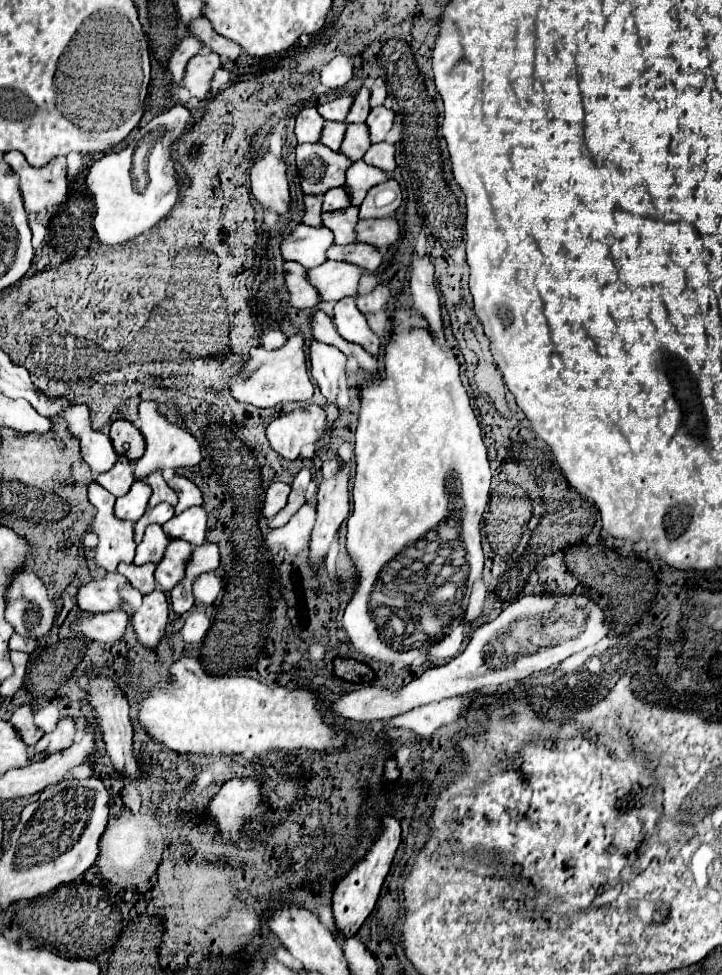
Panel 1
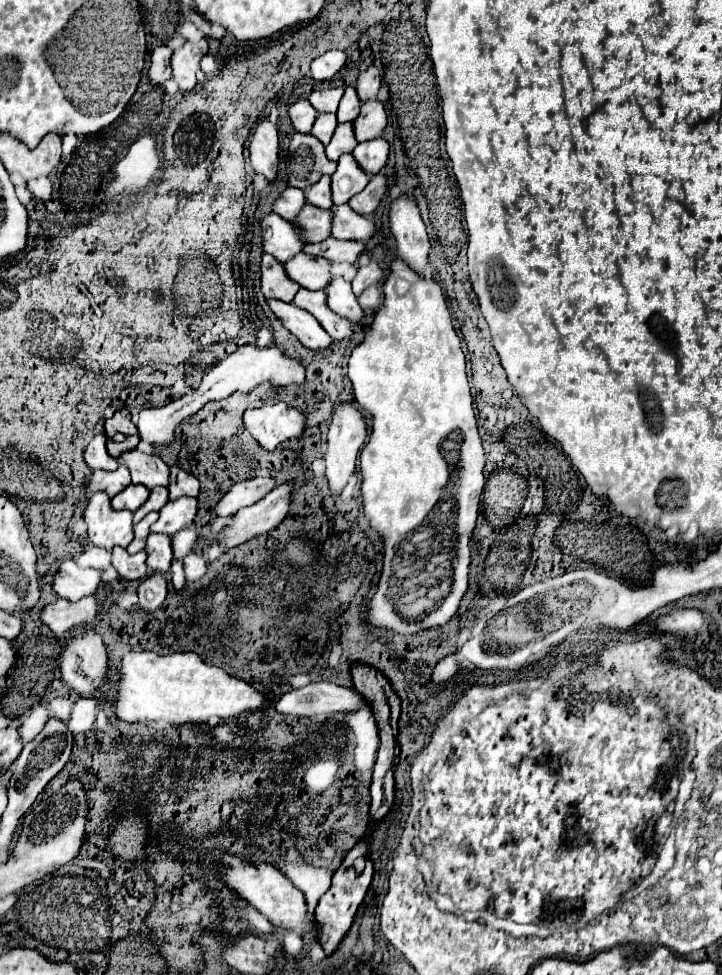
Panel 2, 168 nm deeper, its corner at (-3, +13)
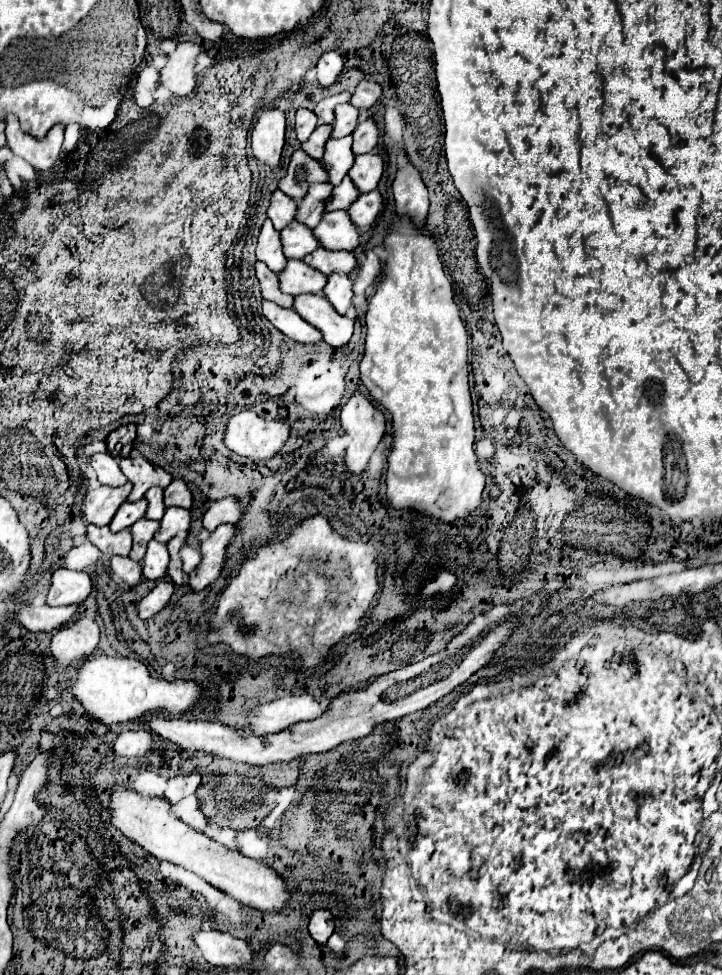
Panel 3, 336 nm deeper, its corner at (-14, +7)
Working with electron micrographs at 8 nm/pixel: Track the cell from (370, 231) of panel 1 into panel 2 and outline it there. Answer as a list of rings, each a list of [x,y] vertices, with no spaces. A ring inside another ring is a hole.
[[[347,204],[331,206],[333,210],[333,238],[339,240],[369,240],[375,232],[371,218],[355,214]]]

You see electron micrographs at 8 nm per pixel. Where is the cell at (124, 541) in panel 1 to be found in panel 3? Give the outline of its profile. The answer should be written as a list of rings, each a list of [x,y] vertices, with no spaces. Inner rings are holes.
[[[88,524],[88,532],[86,536],[90,538],[90,542],[94,546],[100,548],[100,552],[104,552],[106,556],[128,556],[132,550],[132,532],[128,528],[120,530],[120,532],[112,532],[108,526],[94,526]]]

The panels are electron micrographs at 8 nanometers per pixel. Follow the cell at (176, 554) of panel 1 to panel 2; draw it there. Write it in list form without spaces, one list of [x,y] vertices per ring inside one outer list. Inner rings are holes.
[[[149,534],[145,552],[147,552],[147,566],[151,570],[161,574],[169,570],[173,550],[171,550],[171,538],[167,534]]]

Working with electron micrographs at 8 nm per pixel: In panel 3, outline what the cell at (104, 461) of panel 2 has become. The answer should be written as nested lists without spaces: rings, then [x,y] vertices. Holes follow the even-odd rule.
[[[92,454],[90,458],[90,466],[96,470],[96,476],[98,476],[98,482],[100,484],[106,484],[106,486],[122,486],[126,484],[126,476],[122,474],[118,462],[108,454]]]

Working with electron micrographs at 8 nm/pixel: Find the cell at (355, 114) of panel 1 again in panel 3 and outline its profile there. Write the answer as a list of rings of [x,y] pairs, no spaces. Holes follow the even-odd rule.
[[[350,102],[340,104],[340,108],[336,108],[336,120],[334,120],[332,136],[340,138],[346,134],[352,134],[356,124],[358,124],[358,116],[360,116],[360,112]]]

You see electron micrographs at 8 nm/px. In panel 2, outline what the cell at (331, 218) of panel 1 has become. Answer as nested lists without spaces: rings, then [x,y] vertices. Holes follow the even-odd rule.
[[[305,204],[301,208],[301,214],[297,214],[297,218],[291,222],[297,224],[299,232],[303,232],[307,244],[321,242],[331,234],[331,210],[321,210],[311,204]]]

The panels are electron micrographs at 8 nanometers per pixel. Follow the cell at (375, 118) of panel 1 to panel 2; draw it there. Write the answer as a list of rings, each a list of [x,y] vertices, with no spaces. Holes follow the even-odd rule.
[[[367,100],[361,106],[359,116],[353,120],[353,132],[357,142],[365,142],[381,136],[385,124],[387,124],[387,114],[383,104],[377,100]]]

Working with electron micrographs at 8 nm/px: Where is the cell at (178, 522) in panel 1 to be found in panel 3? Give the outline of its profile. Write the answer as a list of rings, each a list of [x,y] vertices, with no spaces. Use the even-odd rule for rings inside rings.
[[[170,506],[170,508],[166,508],[166,514],[160,520],[160,530],[156,532],[154,538],[160,540],[160,542],[168,542],[176,534],[188,532],[190,524],[192,524],[192,512],[190,510],[178,508],[178,506]]]

